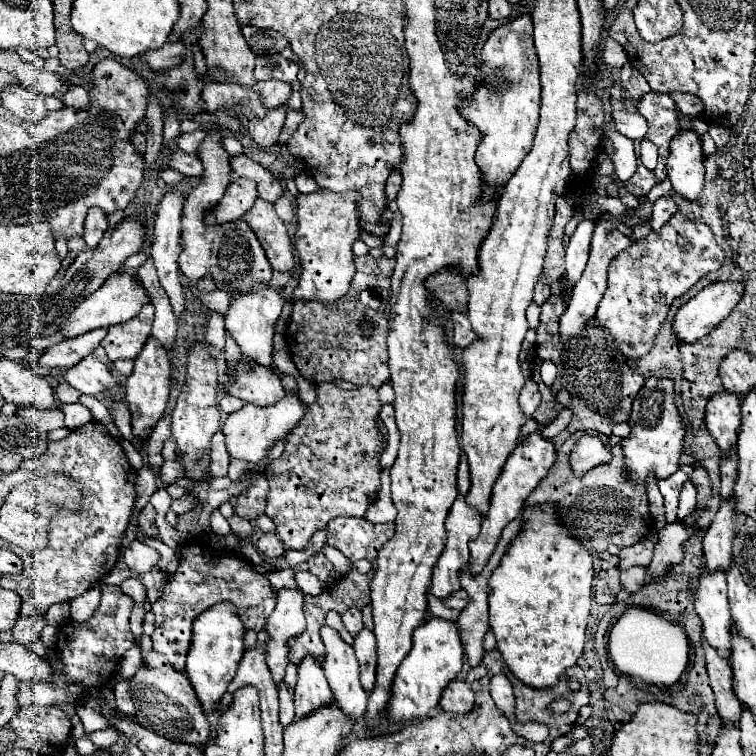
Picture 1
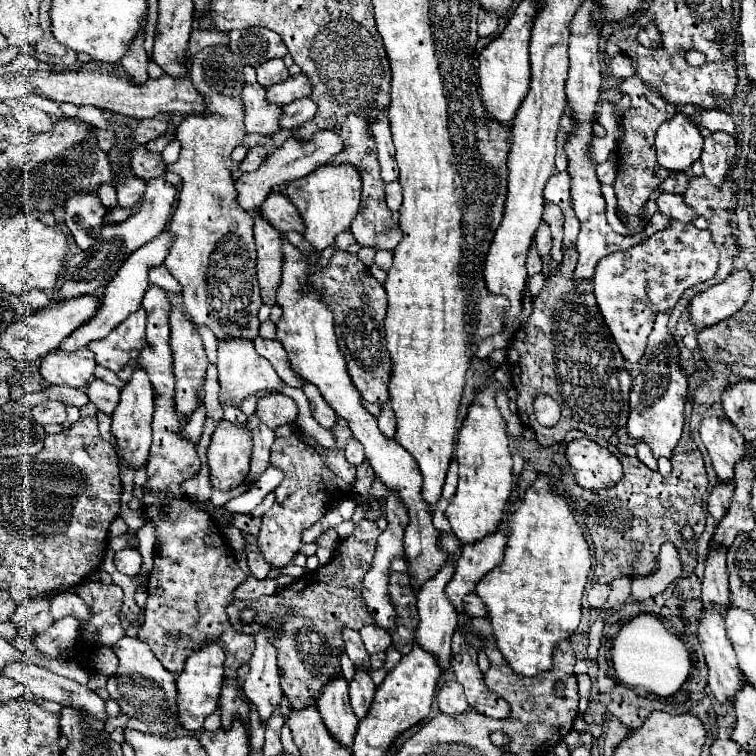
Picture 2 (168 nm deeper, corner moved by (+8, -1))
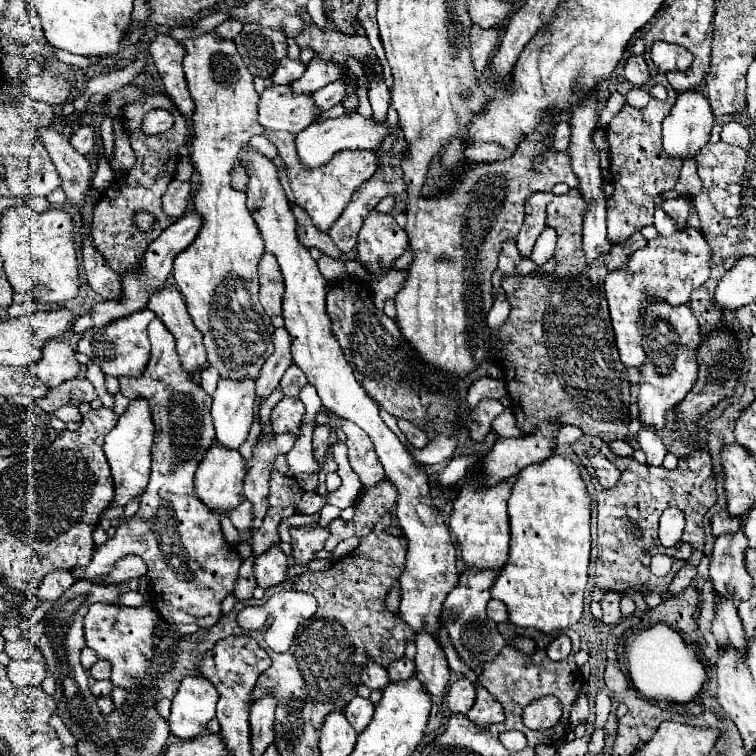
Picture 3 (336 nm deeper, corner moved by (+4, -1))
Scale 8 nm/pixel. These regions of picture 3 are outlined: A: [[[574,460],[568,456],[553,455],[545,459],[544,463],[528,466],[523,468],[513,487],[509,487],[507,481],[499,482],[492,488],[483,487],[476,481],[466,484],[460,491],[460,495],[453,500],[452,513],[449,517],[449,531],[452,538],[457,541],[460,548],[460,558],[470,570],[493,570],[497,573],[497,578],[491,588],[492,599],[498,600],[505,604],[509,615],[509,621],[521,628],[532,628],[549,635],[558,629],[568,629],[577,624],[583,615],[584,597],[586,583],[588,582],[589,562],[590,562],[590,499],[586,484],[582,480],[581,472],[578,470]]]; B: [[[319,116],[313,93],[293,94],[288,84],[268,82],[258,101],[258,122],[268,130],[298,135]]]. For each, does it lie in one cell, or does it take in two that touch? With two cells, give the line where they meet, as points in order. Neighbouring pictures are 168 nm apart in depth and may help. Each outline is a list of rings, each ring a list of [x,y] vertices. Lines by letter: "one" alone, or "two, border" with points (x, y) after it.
A: two, border (511, 487), (506, 503), (508, 517), (507, 562), (497, 573)
B: one

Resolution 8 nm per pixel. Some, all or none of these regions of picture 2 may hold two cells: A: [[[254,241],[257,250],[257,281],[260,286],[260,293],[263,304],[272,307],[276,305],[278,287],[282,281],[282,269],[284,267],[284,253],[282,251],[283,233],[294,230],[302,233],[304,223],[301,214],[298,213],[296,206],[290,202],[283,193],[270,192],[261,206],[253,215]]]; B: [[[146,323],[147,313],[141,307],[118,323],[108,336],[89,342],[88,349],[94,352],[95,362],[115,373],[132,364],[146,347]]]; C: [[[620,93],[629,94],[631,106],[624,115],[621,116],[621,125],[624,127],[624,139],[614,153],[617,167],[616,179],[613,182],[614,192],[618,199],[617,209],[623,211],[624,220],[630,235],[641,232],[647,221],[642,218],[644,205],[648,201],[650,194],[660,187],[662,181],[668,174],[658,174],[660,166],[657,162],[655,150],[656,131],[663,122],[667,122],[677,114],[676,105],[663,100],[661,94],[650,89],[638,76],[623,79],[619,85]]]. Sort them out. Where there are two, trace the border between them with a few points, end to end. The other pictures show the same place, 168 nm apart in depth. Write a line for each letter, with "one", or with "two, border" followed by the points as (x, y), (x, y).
A: two, border (256, 212), (261, 214), (281, 232)
B: one
C: one

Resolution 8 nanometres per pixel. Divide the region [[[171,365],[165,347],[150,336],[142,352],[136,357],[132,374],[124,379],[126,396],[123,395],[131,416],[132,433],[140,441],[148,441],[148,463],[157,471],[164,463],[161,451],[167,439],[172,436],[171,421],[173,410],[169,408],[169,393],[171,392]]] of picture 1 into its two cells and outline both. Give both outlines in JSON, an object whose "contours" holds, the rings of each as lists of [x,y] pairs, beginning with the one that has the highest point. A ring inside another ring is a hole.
{"contours":[[[[150,336],[142,352],[136,357],[132,374],[124,379],[126,382],[126,396],[123,395],[131,416],[132,433],[140,441],[148,441],[152,430],[165,410],[169,408],[169,393],[171,392],[171,365],[165,347]]],[[[171,408],[165,410],[164,416],[160,418],[148,439],[148,463],[150,463],[150,467],[155,471],[164,463],[164,459],[162,459],[161,455],[162,447],[164,447],[164,443],[166,443],[167,439],[172,436],[172,413],[173,410]]]]}

